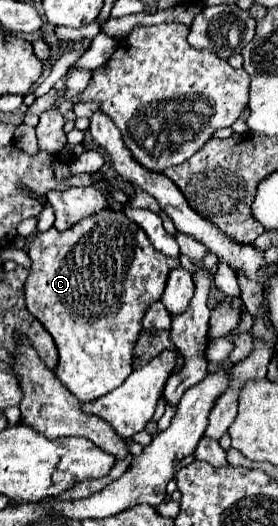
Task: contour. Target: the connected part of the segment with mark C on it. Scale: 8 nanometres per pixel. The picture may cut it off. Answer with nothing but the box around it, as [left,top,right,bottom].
[25,210,181,402]

